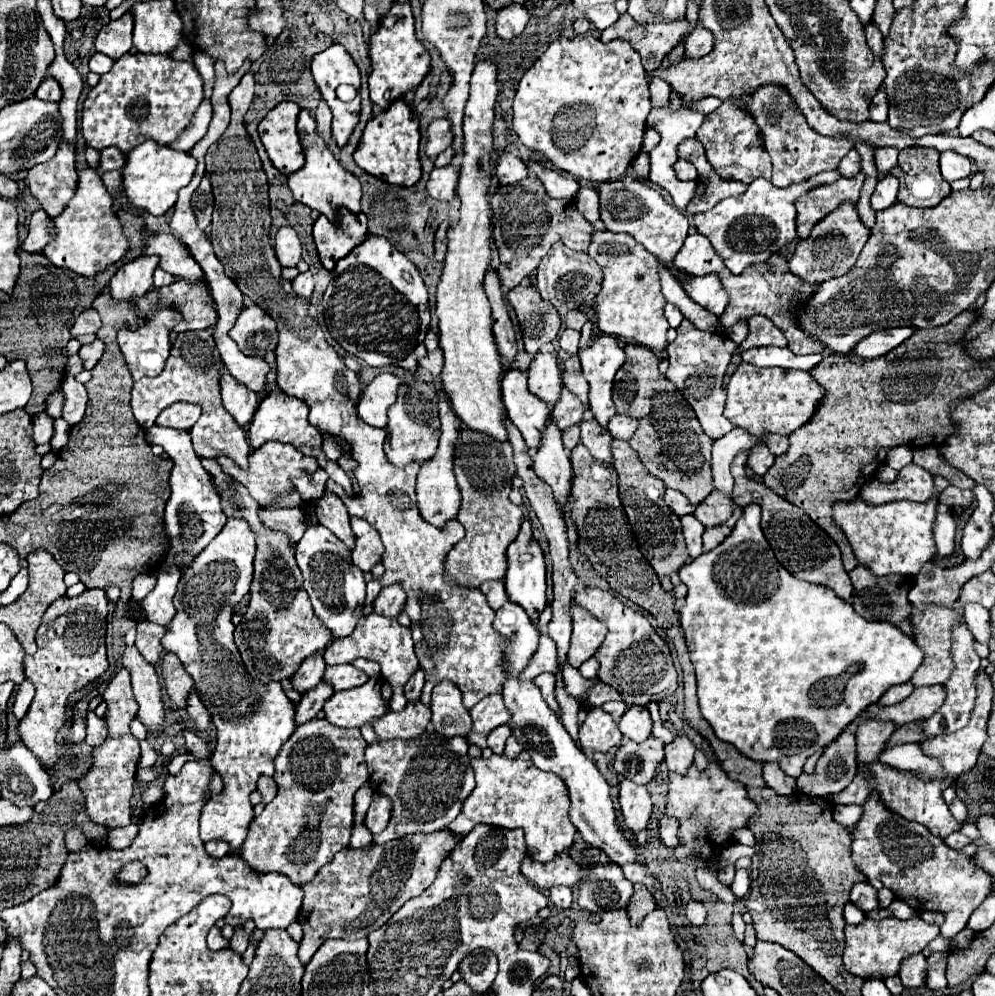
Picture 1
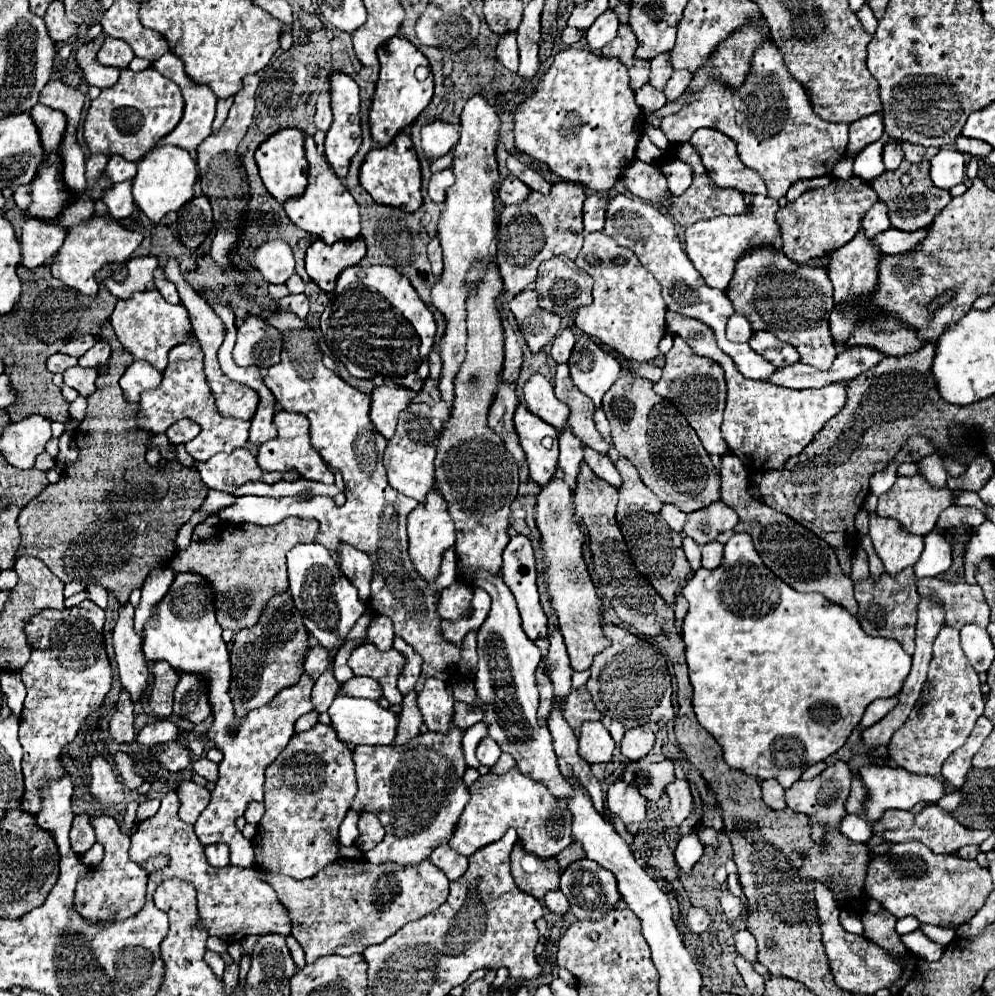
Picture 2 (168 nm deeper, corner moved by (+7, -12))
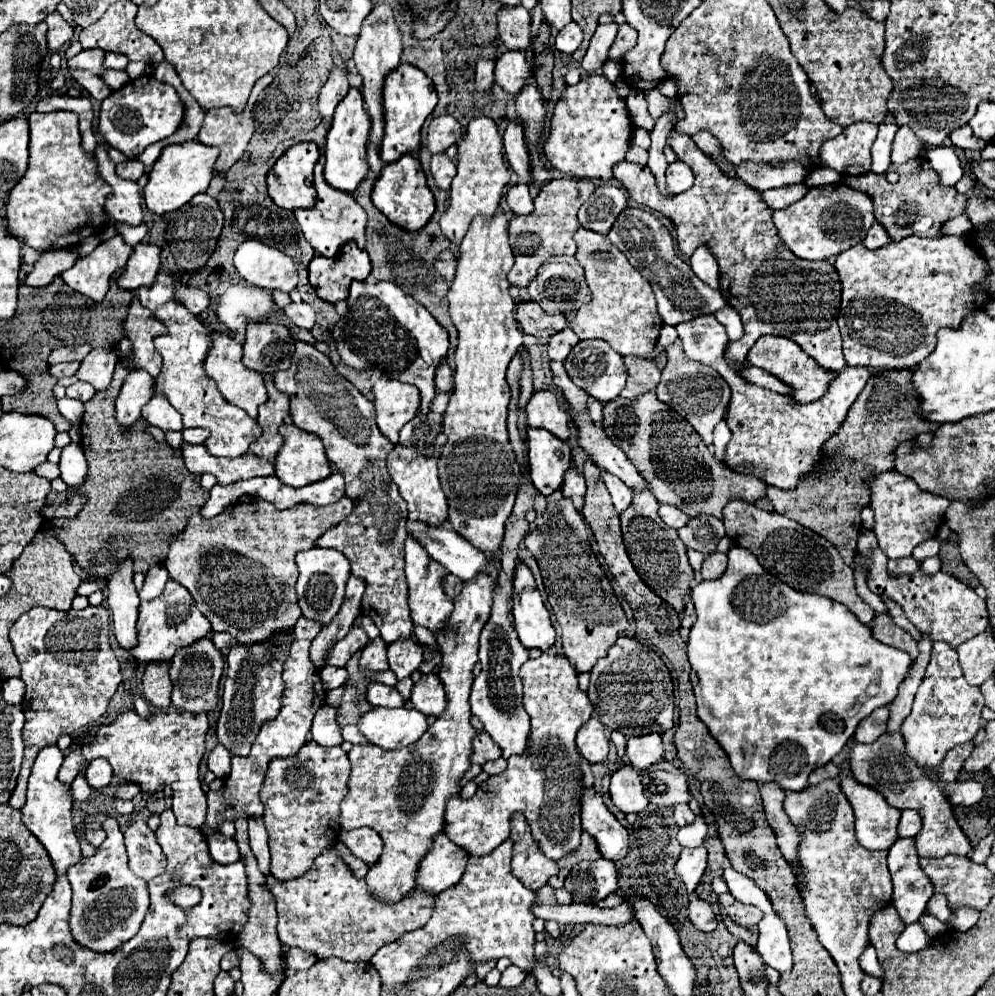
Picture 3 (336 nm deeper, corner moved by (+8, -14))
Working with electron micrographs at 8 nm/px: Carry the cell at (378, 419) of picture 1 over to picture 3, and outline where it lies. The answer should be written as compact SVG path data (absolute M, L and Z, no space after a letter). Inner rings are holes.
M382 377L372 387L376 421L380 431L392 441L398 443L398 431L416 417L420 409L420 391L410 383L398 379Z

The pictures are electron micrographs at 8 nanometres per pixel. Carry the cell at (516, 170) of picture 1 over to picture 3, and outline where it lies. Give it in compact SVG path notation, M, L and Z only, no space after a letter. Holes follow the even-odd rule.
M514 185L514 187L510 187L506 199L508 199L510 209L512 209L516 215L530 215L530 213L534 211L532 195L530 195L528 185Z

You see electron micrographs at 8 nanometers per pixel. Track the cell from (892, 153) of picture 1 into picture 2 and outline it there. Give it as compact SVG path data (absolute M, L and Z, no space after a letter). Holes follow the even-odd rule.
M889 141L885 147L883 147L883 165L887 171L893 171L901 165L903 161L903 153L899 149L899 143L897 141Z

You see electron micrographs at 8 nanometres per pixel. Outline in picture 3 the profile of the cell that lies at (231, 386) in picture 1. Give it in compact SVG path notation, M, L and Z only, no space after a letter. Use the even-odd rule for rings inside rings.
M212 333L210 337L214 339L214 347L210 349L210 355L204 363L206 373L216 381L218 391L224 395L226 401L244 409L252 419L256 419L258 417L258 407L268 401L268 393L266 393L266 387L264 387L264 377L242 365L242 345L240 343L236 343L234 339L230 339L228 335L222 335L222 333Z

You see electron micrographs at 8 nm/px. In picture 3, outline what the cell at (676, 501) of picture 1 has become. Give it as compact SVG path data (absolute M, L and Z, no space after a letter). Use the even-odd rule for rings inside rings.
M660 505L660 517L662 517L662 521L668 525L668 527L672 527L672 529L680 529L680 527L684 527L686 523L688 523L688 519L690 517L686 517L678 507L672 507L672 505Z

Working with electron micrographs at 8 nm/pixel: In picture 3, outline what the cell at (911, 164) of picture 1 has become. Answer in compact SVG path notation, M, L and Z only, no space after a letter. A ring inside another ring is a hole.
M866 173L858 177L842 177L842 183L846 183L848 187L856 191L870 195L874 203L876 221L882 223L882 227L886 229L892 241L902 241L910 235L930 237L930 239L942 237L942 225L962 215L966 209L966 201L968 201L966 195L960 195L954 187L946 187L938 183L938 179L932 179L924 187L904 187L900 183L890 183L886 175Z

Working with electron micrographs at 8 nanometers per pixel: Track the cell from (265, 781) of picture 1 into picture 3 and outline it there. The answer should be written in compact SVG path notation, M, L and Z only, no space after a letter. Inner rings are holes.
M234 819L236 825L236 835L234 839L238 841L240 847L240 855L244 859L244 867L246 867L246 877L248 877L248 895L250 895L250 911L248 911L248 921L246 925L240 929L236 943L240 947L246 947L250 953L254 953L256 957L262 959L264 969L274 969L276 973L282 971L282 959L280 959L280 951L282 951L282 943L278 939L276 933L276 903L274 903L274 895L270 895L268 887L266 887L266 877L262 875L262 871L256 865L256 857L252 855L252 849L248 845L248 821L246 819Z

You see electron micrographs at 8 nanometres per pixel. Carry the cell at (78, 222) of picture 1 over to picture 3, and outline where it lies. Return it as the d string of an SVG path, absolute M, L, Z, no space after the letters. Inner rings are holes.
M116 235L96 247L92 255L78 259L72 269L62 273L62 279L74 291L94 301L102 301L110 289L110 277L126 265L130 253L132 247L128 247L124 239Z

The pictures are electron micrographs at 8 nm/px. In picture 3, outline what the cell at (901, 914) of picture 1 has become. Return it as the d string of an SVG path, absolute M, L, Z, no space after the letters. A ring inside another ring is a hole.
M898 839L894 843L894 847L890 847L890 851L888 851L888 869L892 875L892 883L894 883L894 907L898 909L900 917L906 925L916 923L922 917L922 913L926 911L926 903L934 893L932 881L924 875L918 859L920 857L916 853L914 839Z

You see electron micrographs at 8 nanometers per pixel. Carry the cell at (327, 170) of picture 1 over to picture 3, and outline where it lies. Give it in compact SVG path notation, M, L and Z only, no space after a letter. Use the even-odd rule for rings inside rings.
M322 159L316 163L314 169L314 187L318 191L318 199L316 199L316 207L314 209L298 209L296 221L302 227L302 233L306 237L306 241L316 249L318 255L322 257L336 257L338 251L342 249L342 245L346 245L348 241L356 241L356 245L360 249L366 247L366 211L356 203L356 199L352 195L346 195L342 191L334 191L334 187L330 187L324 181L324 165Z

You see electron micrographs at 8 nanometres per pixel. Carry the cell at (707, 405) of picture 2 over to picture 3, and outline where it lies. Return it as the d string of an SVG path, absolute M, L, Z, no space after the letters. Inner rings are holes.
M676 339L672 345L666 347L666 355L668 355L668 363L662 371L662 381L656 387L656 397L660 401L668 403L688 423L692 423L692 427L700 433L700 437L706 441L706 445L710 445L712 431L714 431L716 423L722 421L724 407L730 401L730 387L714 369L686 359L680 339Z

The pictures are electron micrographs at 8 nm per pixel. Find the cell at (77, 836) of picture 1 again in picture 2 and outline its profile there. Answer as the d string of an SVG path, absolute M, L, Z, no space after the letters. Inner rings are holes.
M77 815L71 827L71 849L75 853L85 853L87 849L91 849L91 845L95 843L95 833L93 827L89 825L89 815Z

